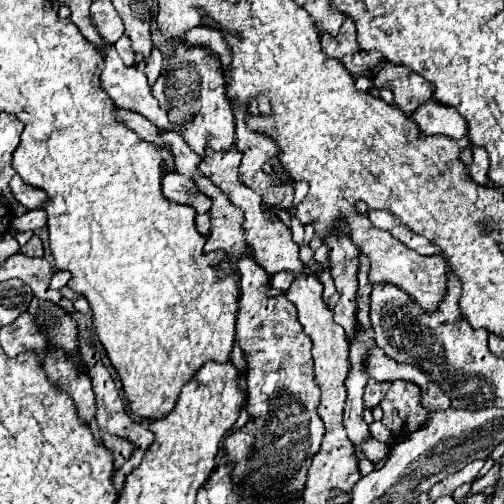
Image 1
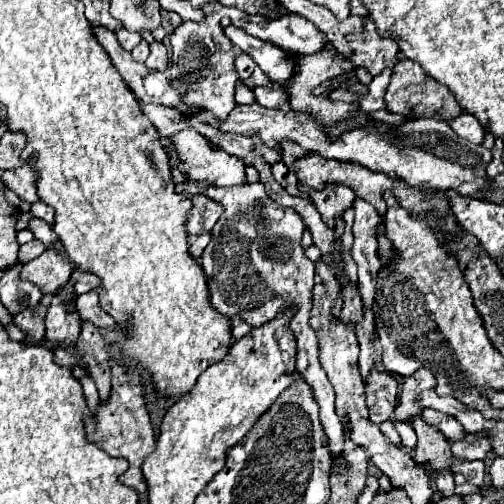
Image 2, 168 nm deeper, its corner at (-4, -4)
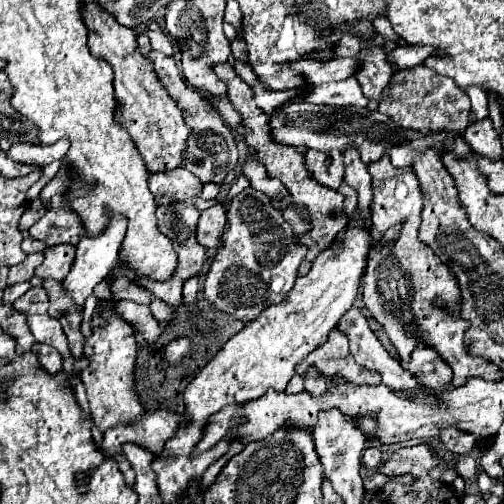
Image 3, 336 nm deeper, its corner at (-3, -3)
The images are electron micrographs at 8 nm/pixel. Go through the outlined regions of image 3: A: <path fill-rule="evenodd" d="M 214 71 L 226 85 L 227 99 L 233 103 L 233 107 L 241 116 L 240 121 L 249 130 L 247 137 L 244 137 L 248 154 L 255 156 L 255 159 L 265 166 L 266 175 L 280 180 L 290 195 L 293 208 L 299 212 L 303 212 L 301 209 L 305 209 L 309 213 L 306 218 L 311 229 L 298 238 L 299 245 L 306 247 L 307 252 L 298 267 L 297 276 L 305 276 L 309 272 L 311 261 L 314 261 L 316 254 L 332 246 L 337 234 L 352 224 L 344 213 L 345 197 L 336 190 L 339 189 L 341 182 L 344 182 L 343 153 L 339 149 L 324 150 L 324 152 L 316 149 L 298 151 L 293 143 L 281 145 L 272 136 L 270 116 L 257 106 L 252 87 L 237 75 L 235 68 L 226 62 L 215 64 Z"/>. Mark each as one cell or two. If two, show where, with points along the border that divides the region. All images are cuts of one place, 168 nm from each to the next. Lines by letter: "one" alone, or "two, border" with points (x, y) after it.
A: two, border (305, 151), (305, 165), (309, 173), (318, 182), (335, 190)

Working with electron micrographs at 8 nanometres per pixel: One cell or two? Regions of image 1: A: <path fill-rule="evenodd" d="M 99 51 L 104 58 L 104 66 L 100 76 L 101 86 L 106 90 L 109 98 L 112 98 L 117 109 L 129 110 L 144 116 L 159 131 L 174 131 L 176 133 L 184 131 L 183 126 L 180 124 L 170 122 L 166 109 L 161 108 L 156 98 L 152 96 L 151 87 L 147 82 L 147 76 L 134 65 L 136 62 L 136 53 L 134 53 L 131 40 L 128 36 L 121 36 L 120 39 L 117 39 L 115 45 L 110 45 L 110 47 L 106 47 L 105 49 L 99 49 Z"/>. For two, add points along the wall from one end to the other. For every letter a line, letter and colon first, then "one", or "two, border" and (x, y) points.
A: two, border (115, 45), (114, 48), (119, 57), (125, 63), (133, 65)

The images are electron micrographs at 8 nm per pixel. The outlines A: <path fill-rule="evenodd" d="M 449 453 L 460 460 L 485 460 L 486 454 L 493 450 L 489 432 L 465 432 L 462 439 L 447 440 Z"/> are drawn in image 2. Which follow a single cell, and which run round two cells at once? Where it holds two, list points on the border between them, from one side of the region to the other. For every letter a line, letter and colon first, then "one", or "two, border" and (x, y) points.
A: one

